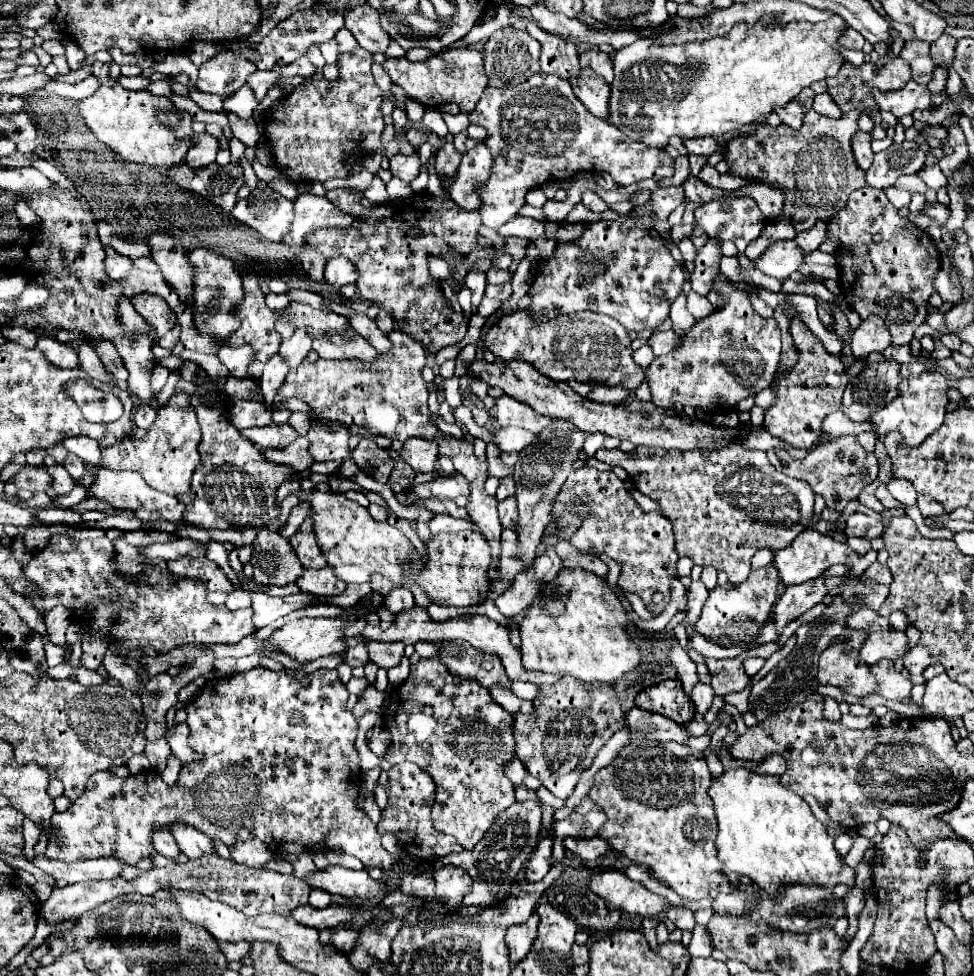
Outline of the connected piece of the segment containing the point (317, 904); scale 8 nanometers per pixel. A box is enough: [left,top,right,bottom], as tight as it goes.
[310,888,332,908]

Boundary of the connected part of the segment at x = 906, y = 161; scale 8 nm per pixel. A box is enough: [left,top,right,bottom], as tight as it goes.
[866,140,926,188]

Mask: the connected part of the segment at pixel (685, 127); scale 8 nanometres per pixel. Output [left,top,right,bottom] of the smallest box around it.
[610,16,844,148]

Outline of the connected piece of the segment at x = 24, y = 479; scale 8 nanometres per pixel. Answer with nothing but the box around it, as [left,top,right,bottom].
[10,468,50,492]

